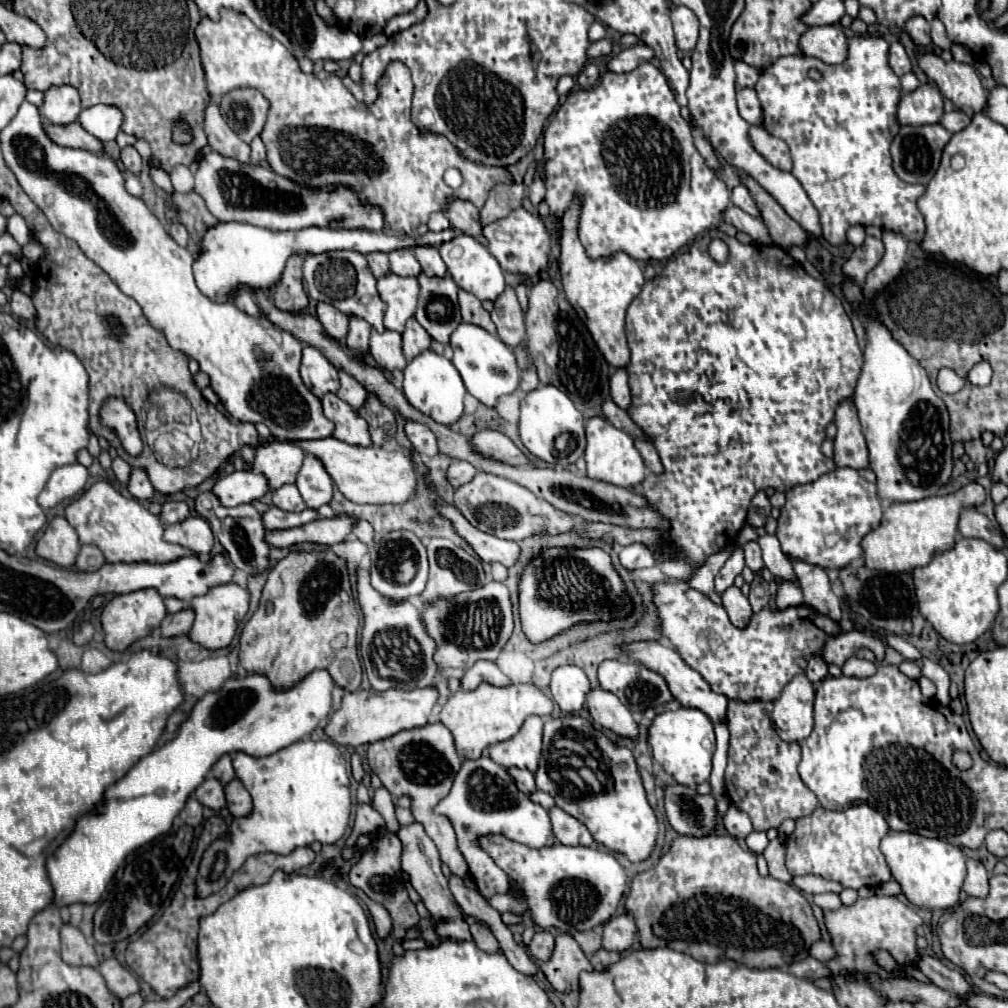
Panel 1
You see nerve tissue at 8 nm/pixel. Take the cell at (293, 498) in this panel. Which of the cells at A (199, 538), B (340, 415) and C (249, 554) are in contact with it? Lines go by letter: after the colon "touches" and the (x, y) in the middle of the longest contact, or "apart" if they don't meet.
A: apart
B: apart
C: apart

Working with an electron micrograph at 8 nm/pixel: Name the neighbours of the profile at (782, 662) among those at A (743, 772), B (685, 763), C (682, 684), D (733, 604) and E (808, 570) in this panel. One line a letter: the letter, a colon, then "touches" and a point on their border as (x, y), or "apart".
A: touches (751, 701)
B: apart
C: touches (697, 671)
D: touches (732, 622)
E: touches (820, 612)

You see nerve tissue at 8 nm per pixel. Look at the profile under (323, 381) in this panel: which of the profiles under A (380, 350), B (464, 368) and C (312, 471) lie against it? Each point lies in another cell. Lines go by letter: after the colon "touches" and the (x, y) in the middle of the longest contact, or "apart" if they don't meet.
A: apart
B: apart
C: apart

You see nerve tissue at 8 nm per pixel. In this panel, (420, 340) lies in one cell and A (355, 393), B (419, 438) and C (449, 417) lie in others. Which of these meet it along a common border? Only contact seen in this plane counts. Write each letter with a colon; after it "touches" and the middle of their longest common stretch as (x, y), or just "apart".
A: apart
B: apart
C: touches (419, 353)

